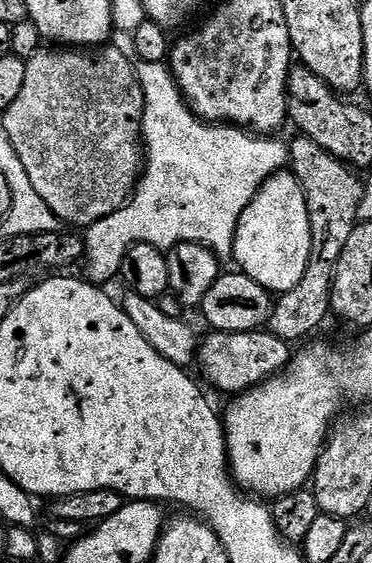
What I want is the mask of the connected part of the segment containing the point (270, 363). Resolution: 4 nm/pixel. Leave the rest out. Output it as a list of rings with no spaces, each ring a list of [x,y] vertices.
[[[257,329],[253,332],[214,332],[208,333],[208,337],[205,339],[205,337],[202,339],[202,342],[199,346],[199,362],[201,364],[201,370],[206,378],[206,380],[215,388],[221,390],[225,394],[231,394],[230,396],[238,396],[242,392],[247,392],[252,388],[256,388],[260,384],[264,384],[265,381],[269,380],[270,377],[274,375],[280,375],[285,368],[287,368],[292,361],[293,357],[293,350],[290,350],[292,348],[290,346],[290,343],[288,341],[285,341],[283,339],[280,339],[277,335],[273,334],[272,332],[268,330],[262,330]]]

